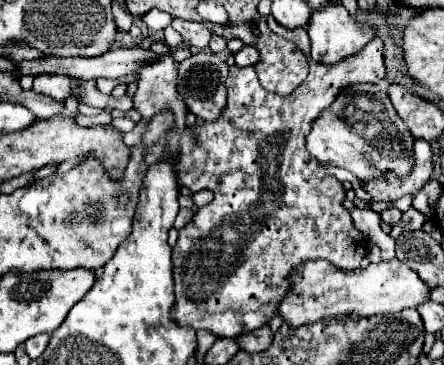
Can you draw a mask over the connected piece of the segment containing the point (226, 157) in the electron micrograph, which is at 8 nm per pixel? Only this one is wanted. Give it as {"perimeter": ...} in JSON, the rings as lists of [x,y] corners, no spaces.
{"perimeter":[[[379,38],[371,40],[363,50],[333,66],[315,64],[311,60],[311,74],[301,84],[301,90],[295,90],[289,96],[265,92],[253,66],[229,68],[227,112],[223,112],[223,116],[215,122],[195,126],[199,144],[193,144],[189,128],[181,138],[181,186],[187,186],[189,190],[211,190],[215,198],[211,204],[199,208],[193,220],[179,230],[179,238],[173,248],[177,298],[177,306],[173,310],[175,322],[195,330],[211,330],[221,338],[233,338],[269,322],[289,286],[287,276],[295,264],[323,258],[343,270],[359,268],[363,256],[367,254],[367,240],[355,230],[349,212],[341,204],[345,198],[341,182],[319,168],[319,160],[315,160],[305,148],[305,136],[311,130],[311,120],[319,116],[321,108],[327,108],[331,100],[335,100],[339,88],[353,82],[377,84],[383,76],[383,42]]]}

